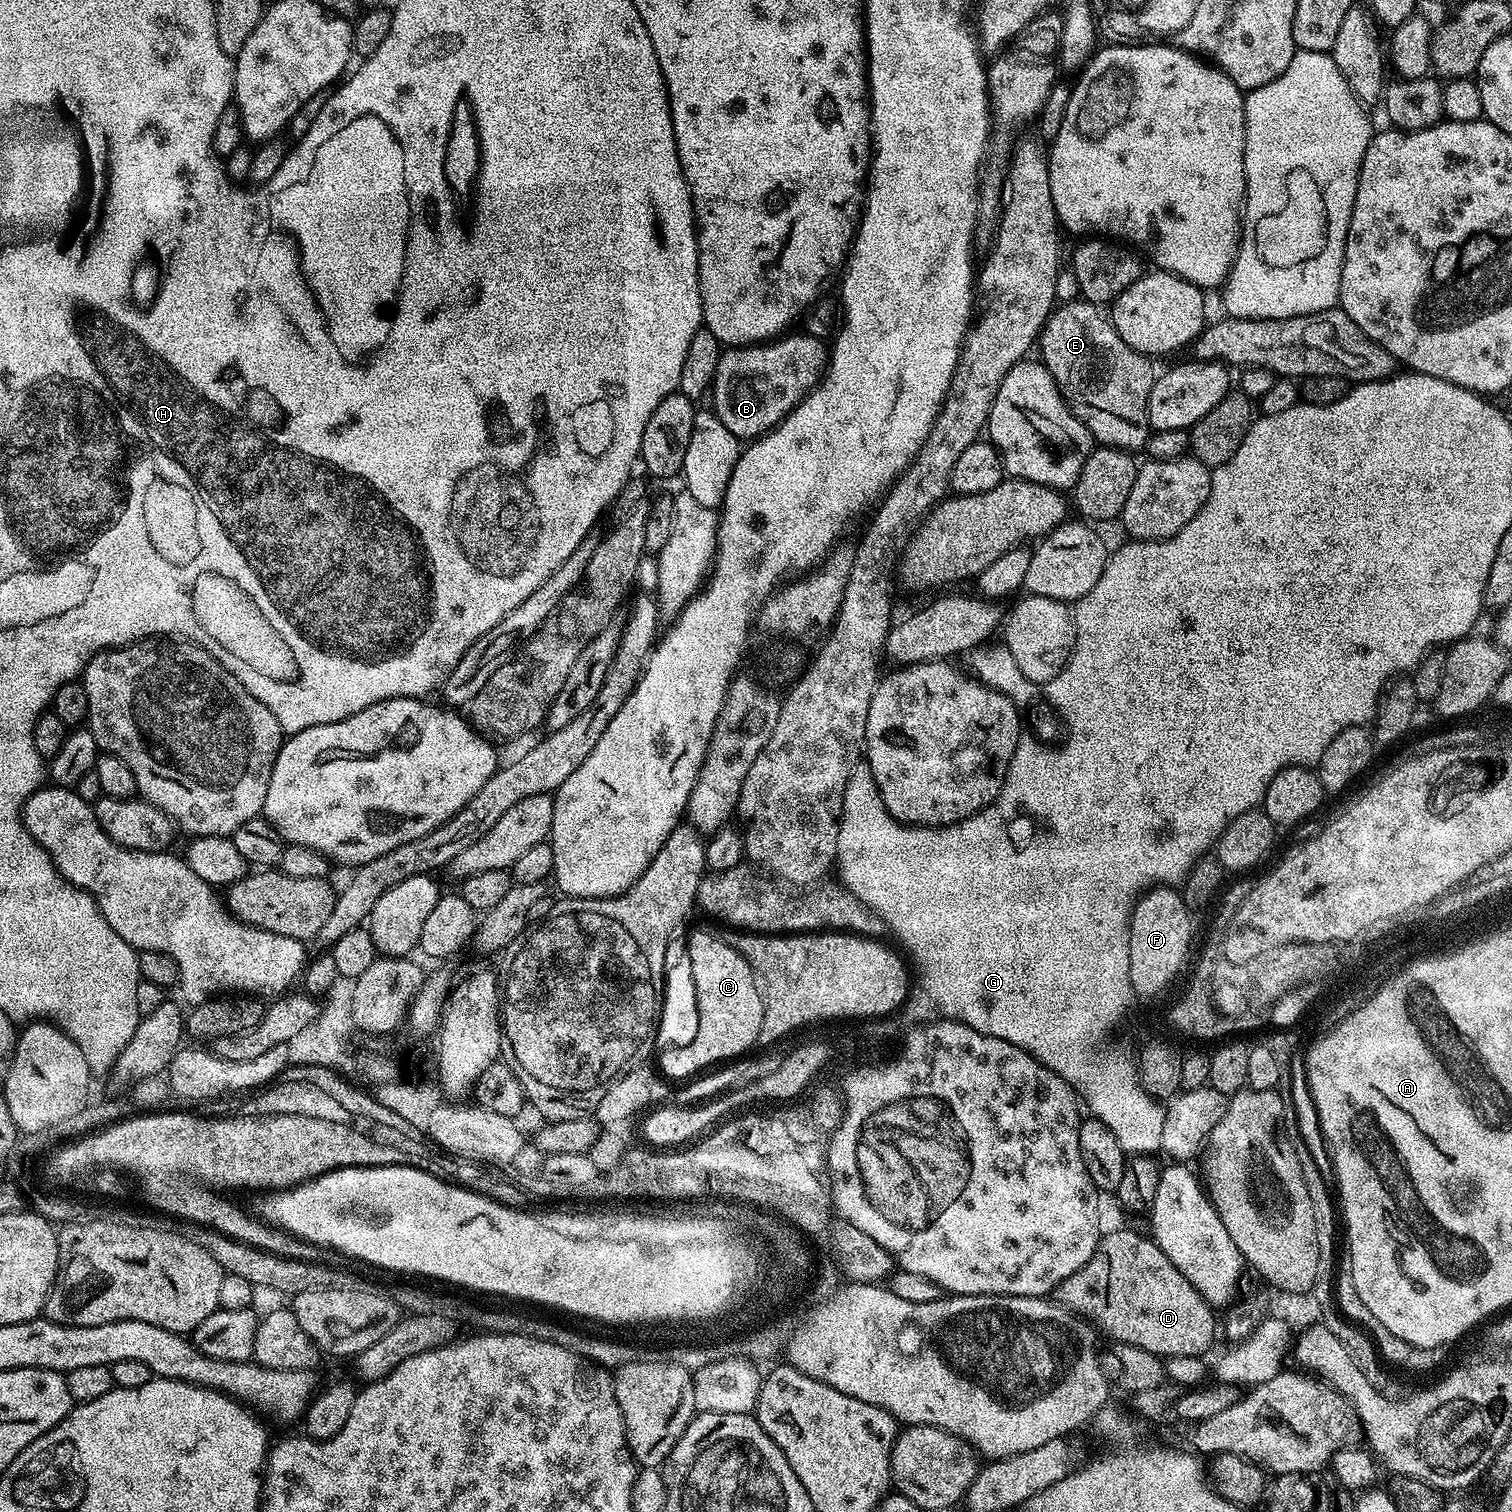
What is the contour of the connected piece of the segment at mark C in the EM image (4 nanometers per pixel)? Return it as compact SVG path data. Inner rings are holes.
M692 932L688 938L691 959L691 973L694 978L694 991L697 995L698 1006L698 1034L693 1042L681 1048L665 1048L659 1053L658 1067L666 1070L669 1081L687 1081L713 1066L719 1065L719 1060L728 1060L731 1056L740 1056L753 1043L760 1039L762 1030L762 1014L764 1013L764 997L756 975L752 973L752 967L728 945L727 939L711 936L708 932Z

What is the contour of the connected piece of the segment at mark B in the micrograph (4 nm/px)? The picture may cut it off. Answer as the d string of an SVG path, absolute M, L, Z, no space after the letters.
M784 334L779 338L762 344L749 346L728 346L723 349L718 358L716 377L712 379L710 397L714 413L730 430L730 434L748 442L759 438L766 432L771 432L822 379L822 373L827 369L830 359L830 348L825 341L807 334L792 336Z

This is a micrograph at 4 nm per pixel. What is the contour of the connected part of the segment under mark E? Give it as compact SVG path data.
M1076 298L1073 304L1062 304L1053 311L1040 330L1038 352L1040 348L1042 362L1048 367L1058 390L1068 401L1068 407L1087 426L1088 433L1097 445L1125 450L1143 449L1150 435L1148 399L1158 375L1157 369L1152 369L1153 361L1141 352L1130 350L1130 346L1126 346L1126 342L1118 338L1111 319L1105 313L1103 316L1100 313L1103 311L1097 305L1080 298Z

